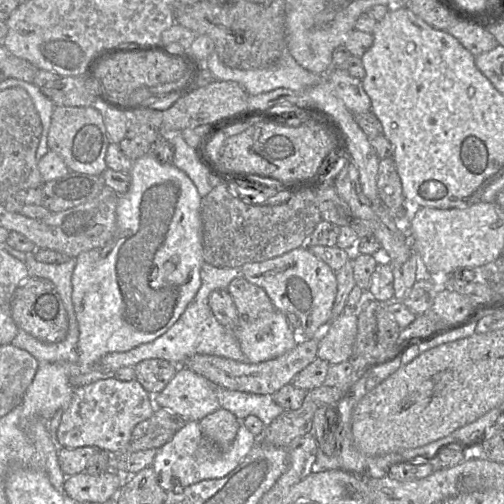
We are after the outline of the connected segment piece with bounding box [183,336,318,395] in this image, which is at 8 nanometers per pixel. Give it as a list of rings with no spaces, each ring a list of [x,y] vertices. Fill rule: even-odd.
[[[318,336],[300,340],[293,349],[283,355],[256,364],[238,362],[220,356],[196,354],[189,357],[183,366],[230,390],[272,395],[283,386],[290,384],[295,375],[318,358],[317,350]]]

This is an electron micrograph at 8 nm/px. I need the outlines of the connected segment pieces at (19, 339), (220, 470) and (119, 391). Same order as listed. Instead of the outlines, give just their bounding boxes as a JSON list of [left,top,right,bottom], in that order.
[[11,313,79,365],[151,421,257,491],[57,378,156,452]]

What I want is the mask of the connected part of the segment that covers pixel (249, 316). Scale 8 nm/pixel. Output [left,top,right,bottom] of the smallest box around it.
[227,277,276,321]

